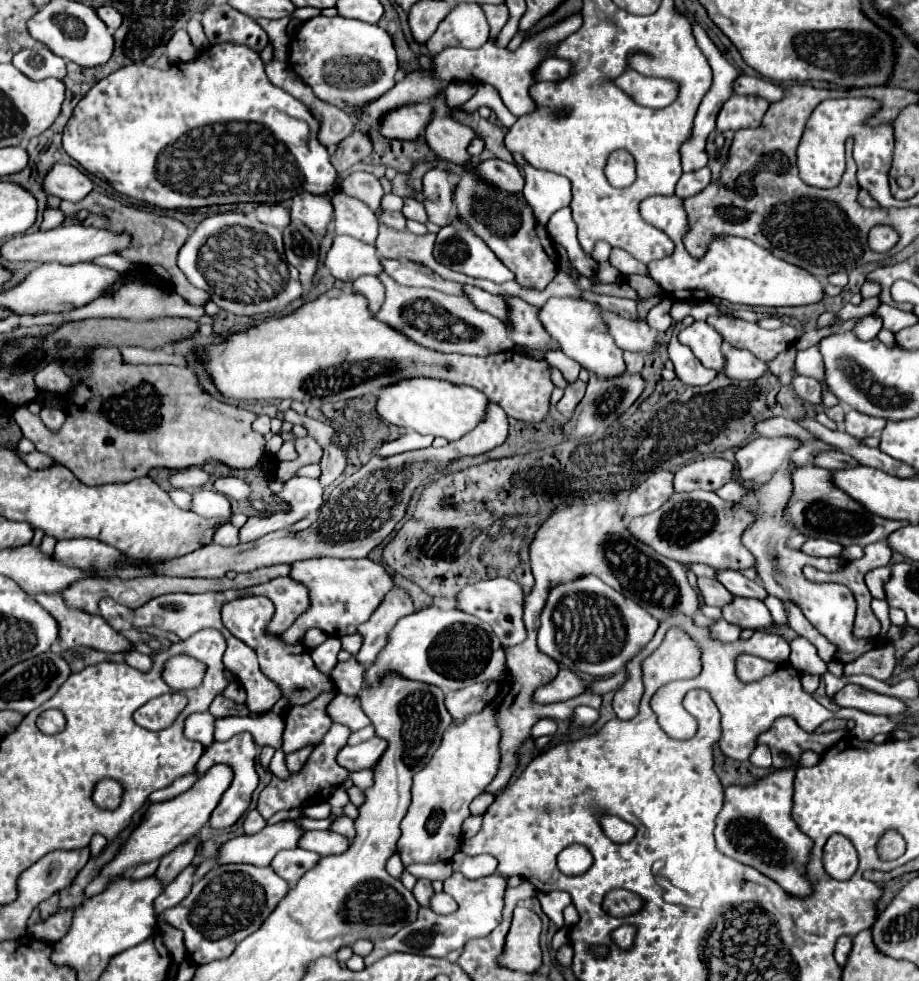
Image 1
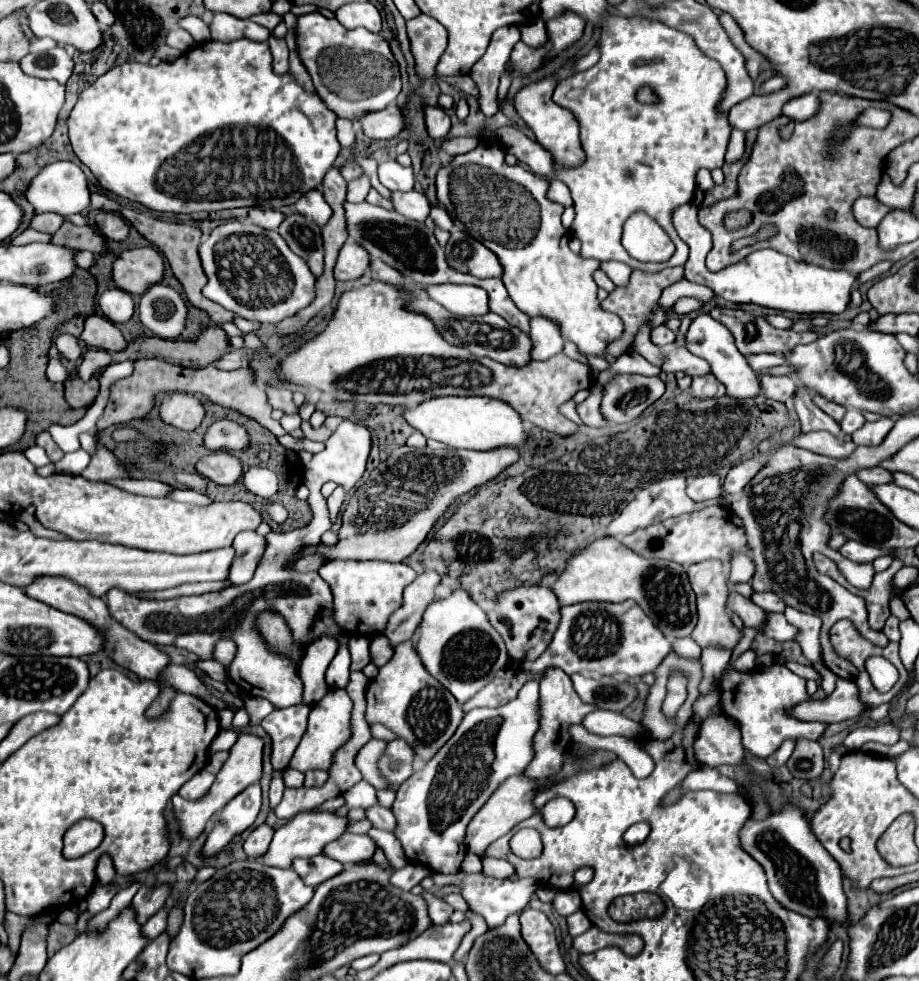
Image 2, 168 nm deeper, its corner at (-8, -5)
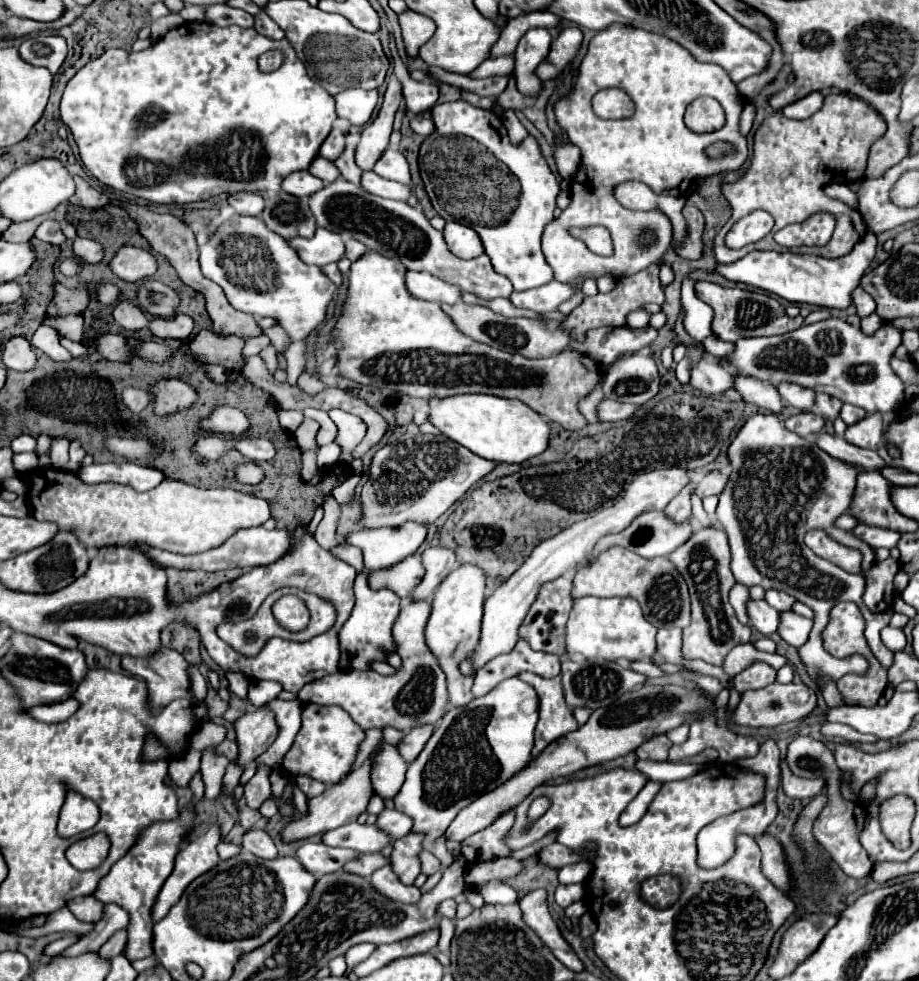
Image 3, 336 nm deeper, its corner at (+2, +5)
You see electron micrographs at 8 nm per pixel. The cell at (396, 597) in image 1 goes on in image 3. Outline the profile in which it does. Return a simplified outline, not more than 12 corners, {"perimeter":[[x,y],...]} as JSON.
{"perimeter":[[432,546],[422,552],[426,574],[410,600],[430,600],[454,568],[452,550]]}

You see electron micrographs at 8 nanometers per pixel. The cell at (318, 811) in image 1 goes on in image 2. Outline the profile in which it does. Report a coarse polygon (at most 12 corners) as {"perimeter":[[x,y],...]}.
{"perimeter":[[360,780],[344,794],[344,806],[336,811],[345,816],[352,808],[378,804],[376,790]]}

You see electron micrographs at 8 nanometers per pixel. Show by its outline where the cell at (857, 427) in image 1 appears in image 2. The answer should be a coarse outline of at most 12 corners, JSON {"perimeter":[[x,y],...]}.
{"perimeter":[[894,420],[866,422],[852,434],[856,446],[878,446]]}

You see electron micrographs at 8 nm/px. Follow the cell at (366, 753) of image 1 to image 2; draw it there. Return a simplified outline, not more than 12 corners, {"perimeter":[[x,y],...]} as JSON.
{"perimeter":[[406,740],[388,742],[378,766],[390,784],[412,776],[416,754]]}

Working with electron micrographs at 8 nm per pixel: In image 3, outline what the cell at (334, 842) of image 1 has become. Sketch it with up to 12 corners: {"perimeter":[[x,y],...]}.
{"perimeter":[[346,824],[322,842],[356,852],[380,852],[390,836],[378,826]]}

